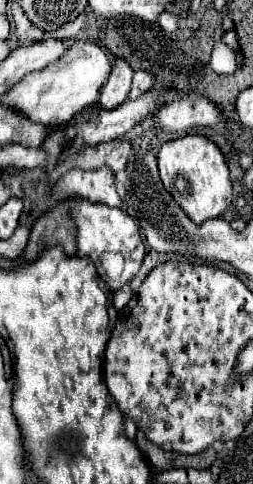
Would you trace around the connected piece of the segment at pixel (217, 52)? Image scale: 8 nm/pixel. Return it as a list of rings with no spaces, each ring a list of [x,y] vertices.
[[[222,39],[214,43],[210,67],[216,75],[232,75],[236,71],[236,53]]]

